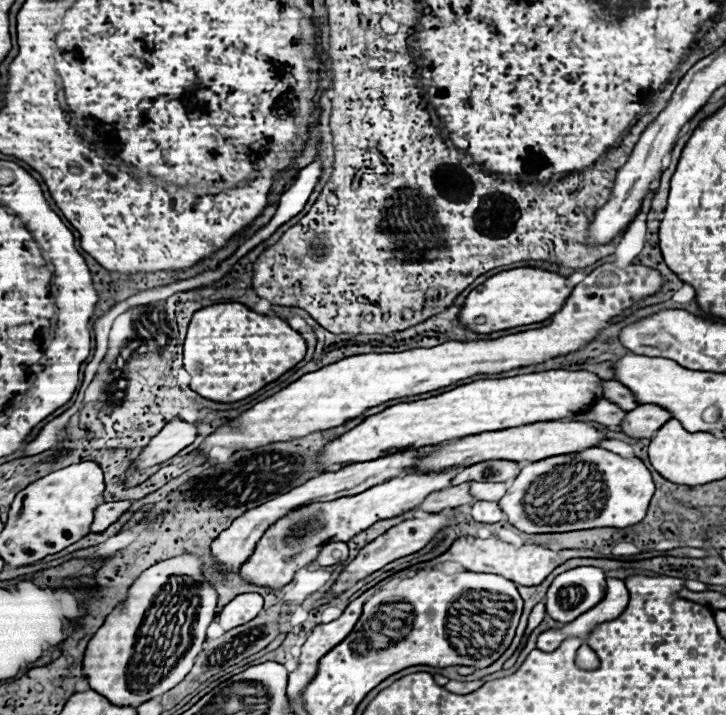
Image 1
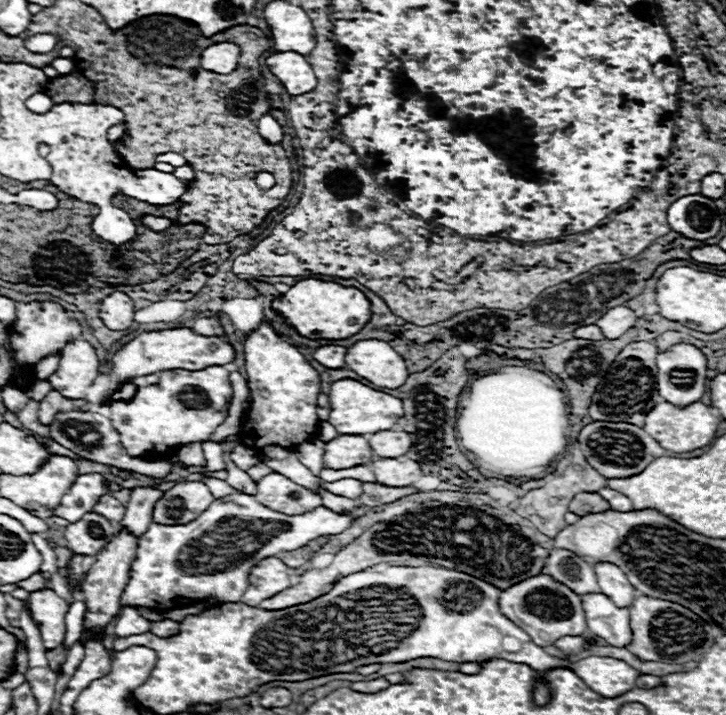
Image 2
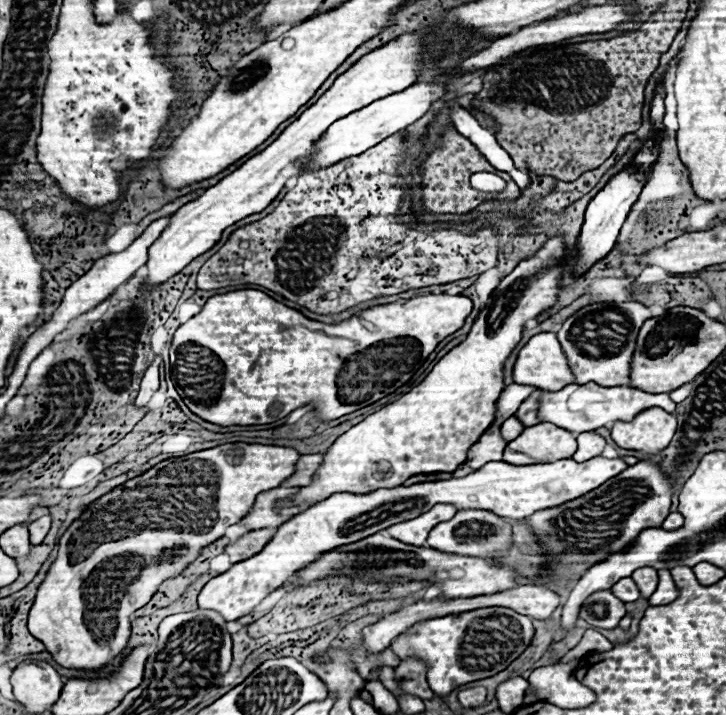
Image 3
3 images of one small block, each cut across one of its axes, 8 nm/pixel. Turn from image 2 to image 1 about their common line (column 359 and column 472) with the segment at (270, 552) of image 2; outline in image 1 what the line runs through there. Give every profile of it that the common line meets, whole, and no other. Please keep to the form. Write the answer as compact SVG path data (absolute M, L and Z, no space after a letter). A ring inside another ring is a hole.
M486 500L476 502L472 506L470 514L476 522L482 522L482 524L494 524L494 522L502 520L502 510L496 506L496 502L486 502Z

